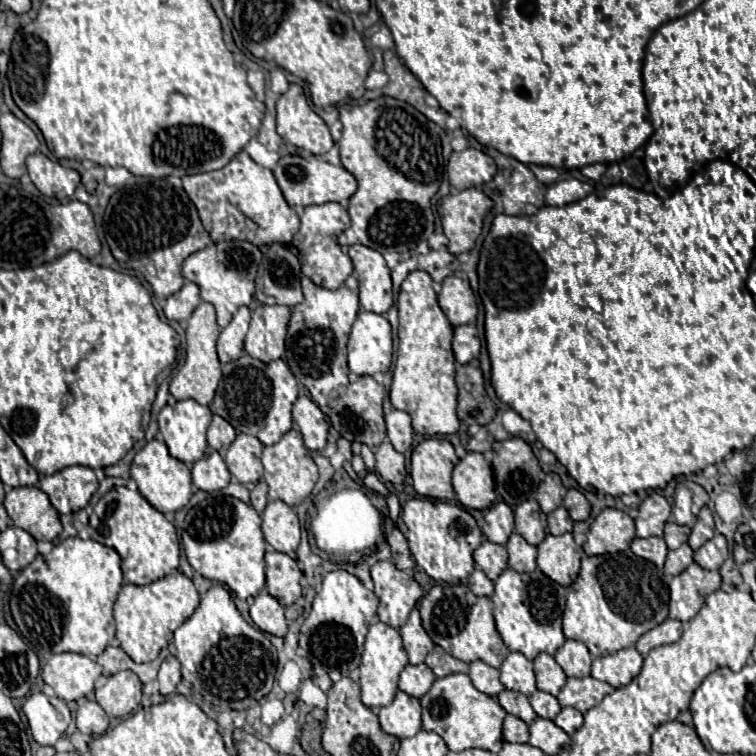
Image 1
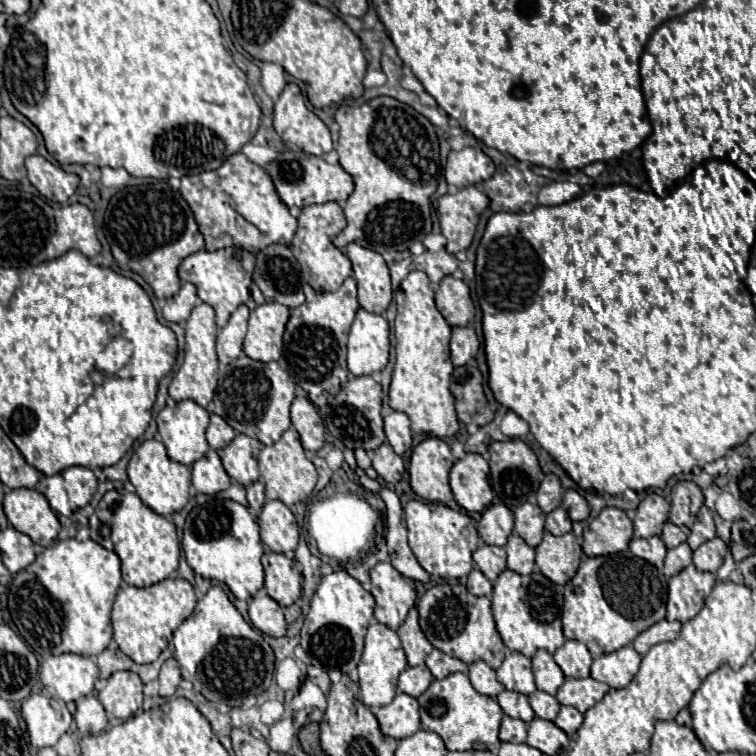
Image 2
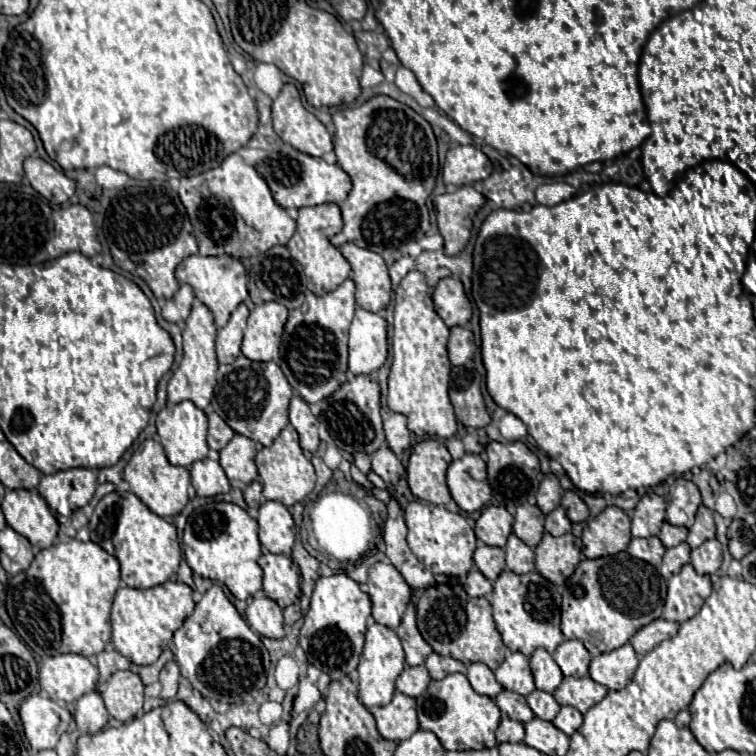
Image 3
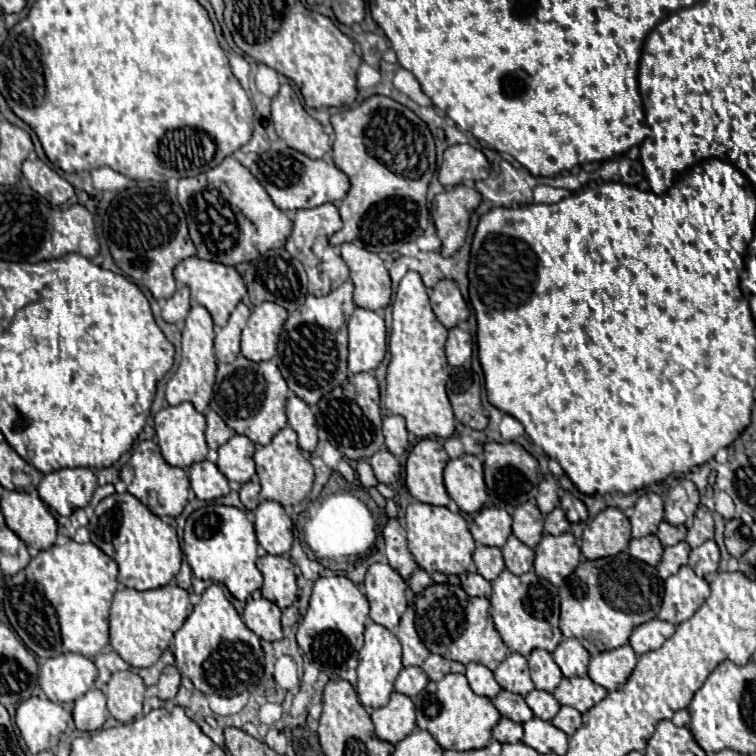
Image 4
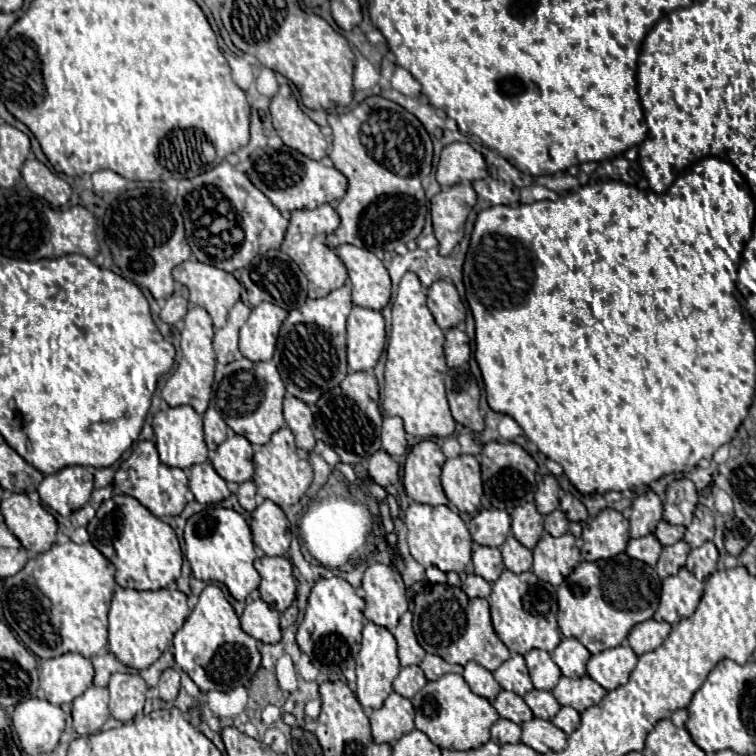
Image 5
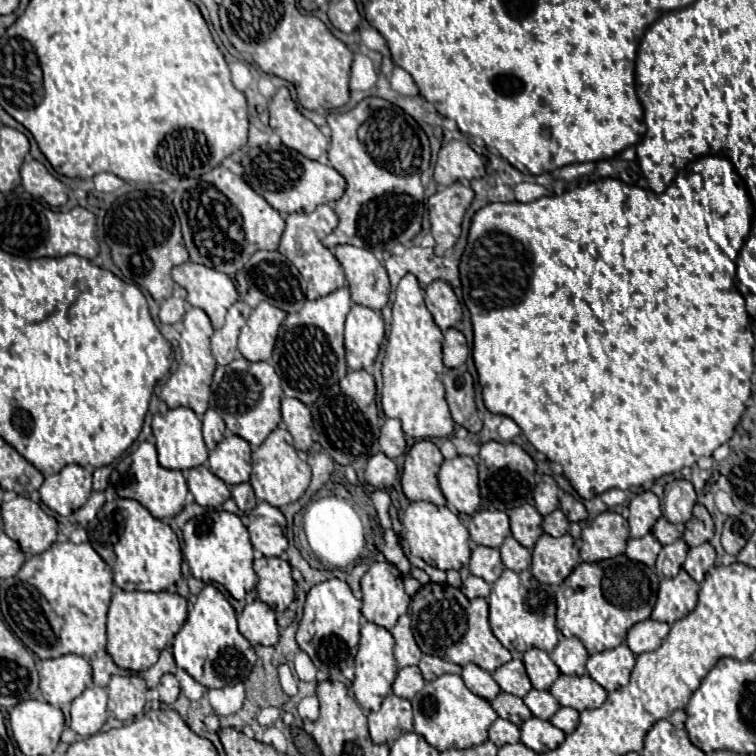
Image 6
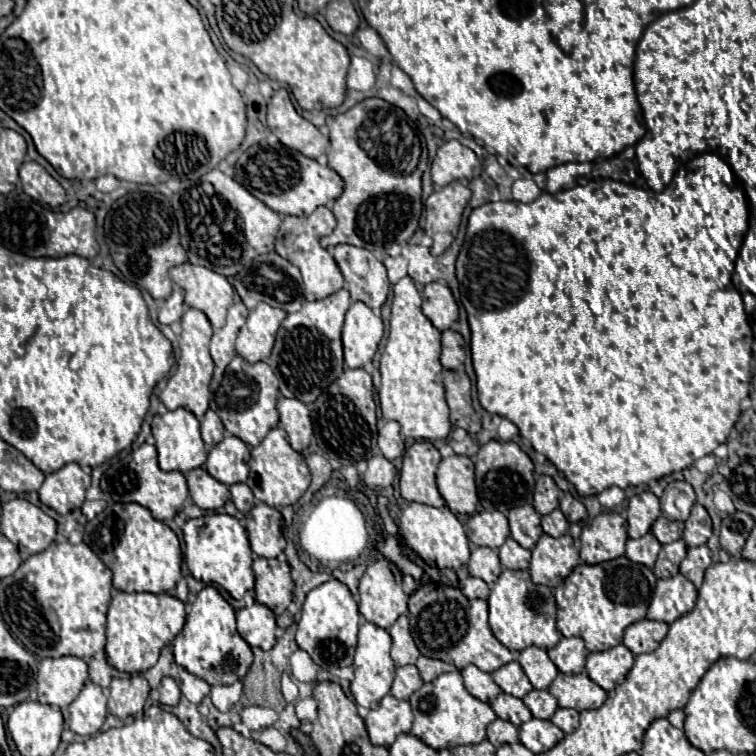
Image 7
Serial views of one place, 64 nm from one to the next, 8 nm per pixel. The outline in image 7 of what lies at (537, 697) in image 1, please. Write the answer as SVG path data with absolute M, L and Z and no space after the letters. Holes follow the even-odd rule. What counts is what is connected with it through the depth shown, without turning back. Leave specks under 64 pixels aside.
M532 690L528 692L524 698L524 704L530 708L532 716L534 718L540 718L540 720L550 720L550 716L556 712L558 708L558 702L556 698L548 692L548 690Z

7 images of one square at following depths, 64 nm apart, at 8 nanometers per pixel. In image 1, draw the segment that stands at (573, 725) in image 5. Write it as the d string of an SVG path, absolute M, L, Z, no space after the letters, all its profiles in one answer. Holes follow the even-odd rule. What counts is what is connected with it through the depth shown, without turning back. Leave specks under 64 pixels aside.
M562 708L560 714L554 718L554 724L572 736L582 724L582 714L576 708Z

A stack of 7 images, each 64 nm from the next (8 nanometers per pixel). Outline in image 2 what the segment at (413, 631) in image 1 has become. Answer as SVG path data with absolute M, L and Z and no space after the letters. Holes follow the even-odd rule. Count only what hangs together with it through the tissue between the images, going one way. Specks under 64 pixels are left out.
M410 608L404 624L398 628L398 636L402 640L402 646L404 646L408 664L410 666L424 664L426 656L432 652L434 646L426 640L424 632L418 626L418 612L416 612L416 608Z

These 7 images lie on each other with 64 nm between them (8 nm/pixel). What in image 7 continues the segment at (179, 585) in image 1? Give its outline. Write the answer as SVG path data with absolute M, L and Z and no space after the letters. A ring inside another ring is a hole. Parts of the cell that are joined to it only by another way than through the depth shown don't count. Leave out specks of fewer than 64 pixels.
M116 592L108 608L106 622L106 658L120 672L144 672L158 662L160 650L168 646L182 630L186 620L184 604L168 594Z

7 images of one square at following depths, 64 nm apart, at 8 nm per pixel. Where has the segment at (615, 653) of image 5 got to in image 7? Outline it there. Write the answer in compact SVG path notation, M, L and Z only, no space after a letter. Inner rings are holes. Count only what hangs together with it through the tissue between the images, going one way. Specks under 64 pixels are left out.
M618 644L604 652L588 654L586 672L598 686L602 686L608 692L620 682L624 682L632 664L634 664L632 652L624 644Z

